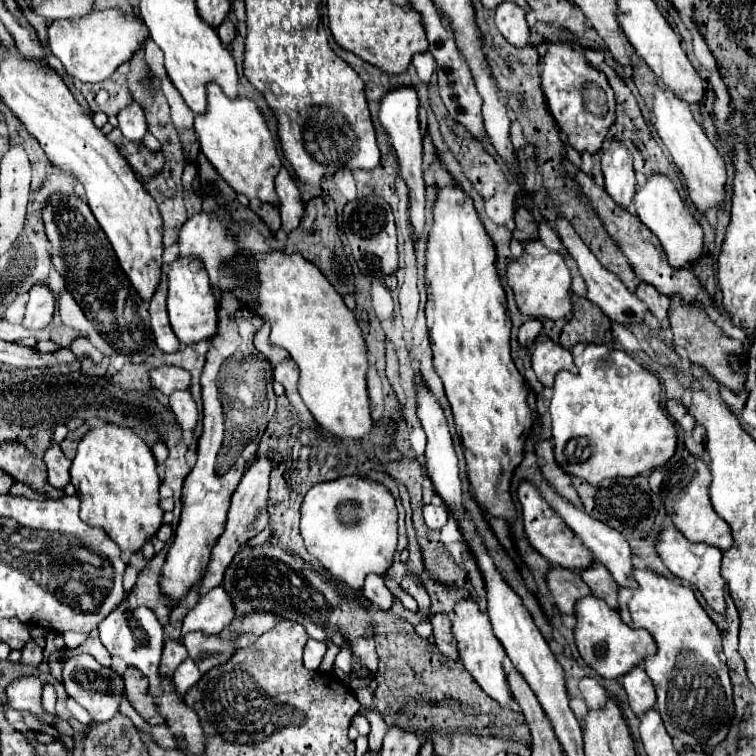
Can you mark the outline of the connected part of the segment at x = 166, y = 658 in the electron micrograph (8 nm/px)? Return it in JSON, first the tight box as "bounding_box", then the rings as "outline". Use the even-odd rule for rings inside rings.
{"bounding_box":[161,641,187,677],"outline":[[[167,641],[165,649],[163,649],[163,657],[161,657],[161,673],[165,677],[173,677],[175,669],[187,659],[187,649],[183,647],[181,641]]]}

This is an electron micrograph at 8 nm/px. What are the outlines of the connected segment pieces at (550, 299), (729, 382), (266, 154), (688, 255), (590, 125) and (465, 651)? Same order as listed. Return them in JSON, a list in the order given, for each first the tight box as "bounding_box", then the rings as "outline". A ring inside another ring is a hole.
[{"bounding_box":[507,239,571,319],"outline":[[[539,239],[525,243],[525,249],[519,259],[513,259],[507,265],[507,283],[515,293],[517,307],[523,315],[531,317],[549,317],[549,319],[563,319],[571,311],[569,287],[571,287],[571,271],[565,263],[565,257],[557,251],[547,249]]]},{"bounding_box":[669,297,747,393],"outline":[[[671,297],[671,307],[669,307],[669,323],[671,323],[671,331],[673,331],[673,345],[687,351],[687,359],[697,365],[707,369],[707,373],[717,379],[719,383],[723,383],[727,389],[731,389],[733,393],[743,393],[745,391],[745,377],[747,371],[741,369],[731,369],[727,355],[729,353],[739,353],[743,349],[743,343],[729,337],[719,325],[715,325],[709,315],[697,305],[691,307],[691,303],[685,303],[683,297]]]},{"bounding_box":[195,83,281,207],"outline":[[[217,83],[207,85],[207,101],[207,113],[195,117],[195,133],[201,145],[201,153],[237,193],[243,193],[249,199],[257,197],[263,203],[273,203],[279,207],[273,181],[281,169],[281,161],[273,135],[267,129],[267,121],[259,113],[257,105],[245,97],[239,97],[237,101],[227,99]]]},{"bounding_box":[633,175,703,269],"outline":[[[653,175],[645,183],[645,187],[641,187],[635,193],[633,203],[637,207],[637,217],[661,241],[671,267],[689,269],[701,259],[701,255],[703,255],[703,229],[693,219],[693,215],[689,213],[689,209],[683,203],[679,191],[665,175]]]},{"bounding_box":[541,43,615,155],"outline":[[[553,43],[545,57],[541,87],[547,97],[549,111],[555,117],[559,131],[565,133],[567,143],[579,153],[587,151],[595,155],[601,149],[601,143],[609,127],[615,121],[615,97],[613,97],[613,89],[607,83],[605,73],[591,67],[583,53],[573,51],[565,43]],[[585,91],[595,91],[595,93],[591,95]]]},{"bounding_box":[453,599,511,707],"outline":[[[461,599],[457,601],[457,605],[453,607],[453,635],[457,641],[457,651],[459,657],[465,665],[465,669],[473,675],[473,679],[481,685],[481,689],[493,697],[495,701],[499,701],[503,707],[509,705],[511,693],[507,689],[507,679],[505,679],[505,671],[503,671],[503,659],[507,653],[503,653],[503,645],[499,645],[499,639],[495,637],[495,633],[491,633],[491,621],[487,621],[487,615],[479,609],[479,605],[473,599]]]}]

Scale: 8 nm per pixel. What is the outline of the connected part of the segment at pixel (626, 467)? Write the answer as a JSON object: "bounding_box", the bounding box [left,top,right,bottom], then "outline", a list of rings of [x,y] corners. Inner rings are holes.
{"bounding_box":[551,345,677,485],"outline":[[[587,345],[581,357],[577,357],[579,373],[557,373],[551,399],[551,419],[553,419],[553,447],[561,469],[569,475],[581,477],[595,485],[607,477],[635,477],[655,467],[665,465],[677,451],[677,429],[667,411],[661,405],[661,383],[659,379],[641,367],[625,351],[609,349],[607,345]],[[573,439],[585,439],[589,445],[589,455],[579,457],[567,453],[567,445]]]}

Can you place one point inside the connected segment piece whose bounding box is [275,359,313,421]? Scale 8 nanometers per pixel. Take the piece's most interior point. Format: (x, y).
(287, 373)

